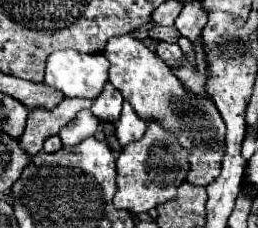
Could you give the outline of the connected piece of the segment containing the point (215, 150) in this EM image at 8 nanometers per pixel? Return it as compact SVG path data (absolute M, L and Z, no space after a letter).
M134 34L110 38L102 54L110 62L110 82L132 104L136 114L144 120L160 120L178 136L178 142L190 150L190 172L186 176L186 182L208 186L220 174L226 132L224 120L220 118L214 102L208 98L198 98L184 90L172 70Z

